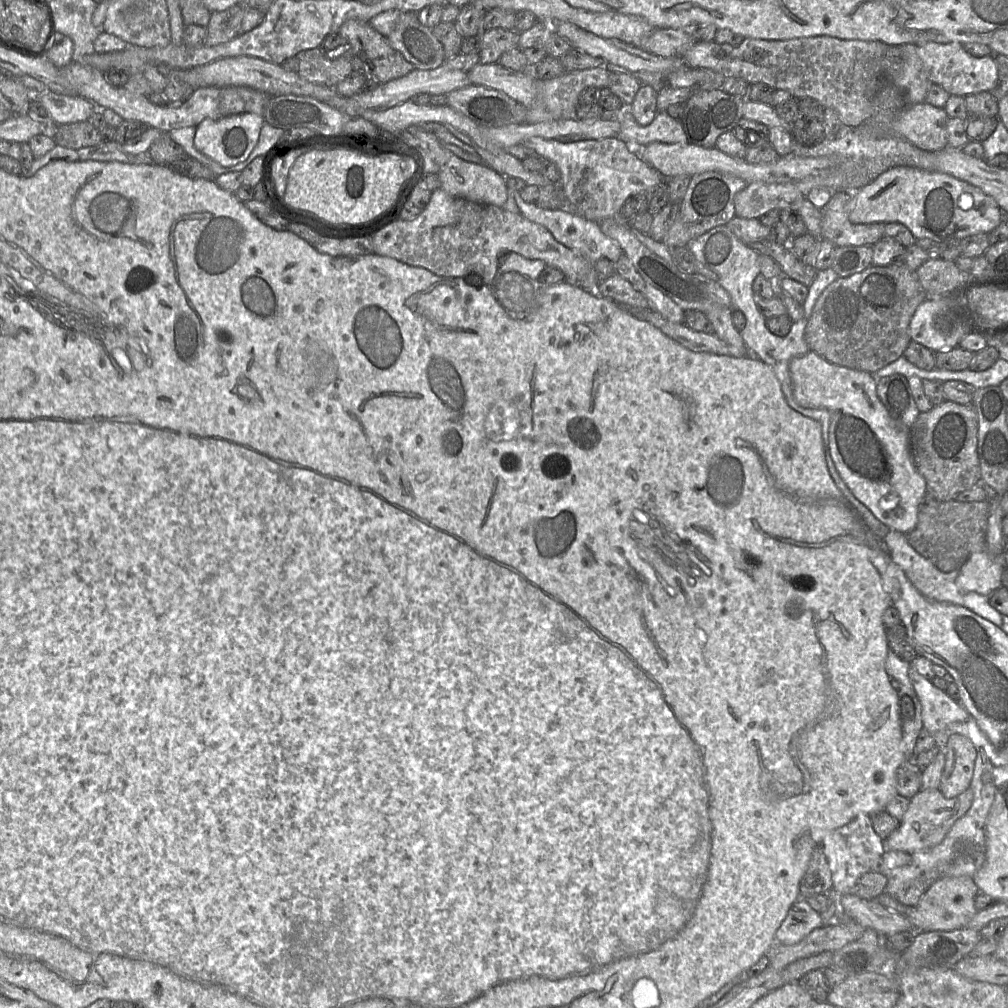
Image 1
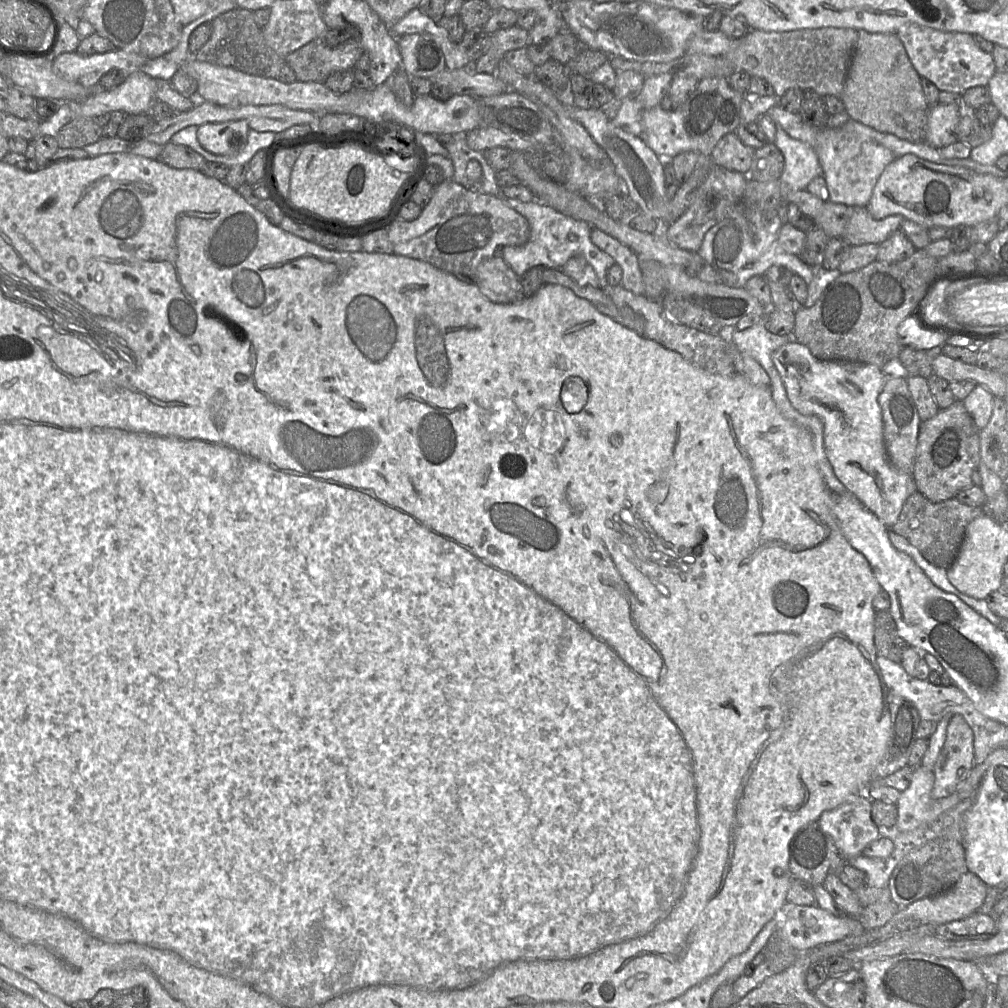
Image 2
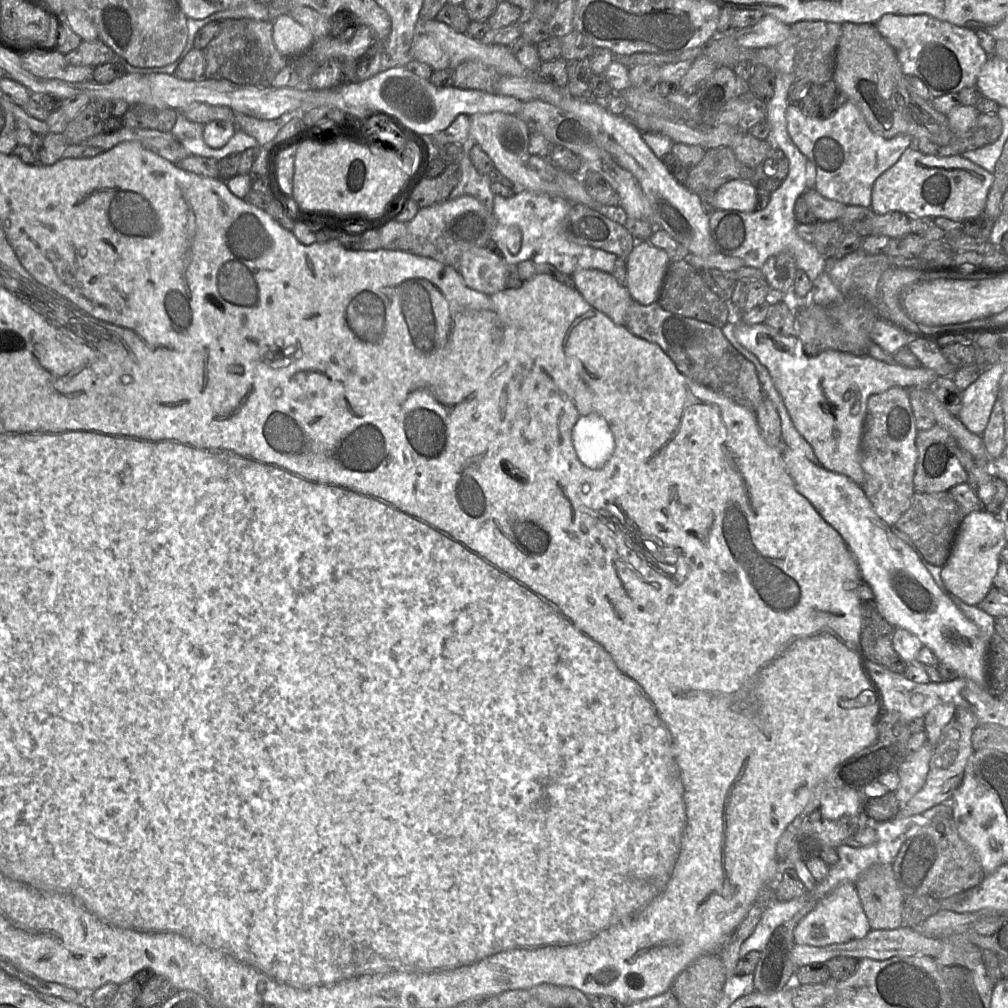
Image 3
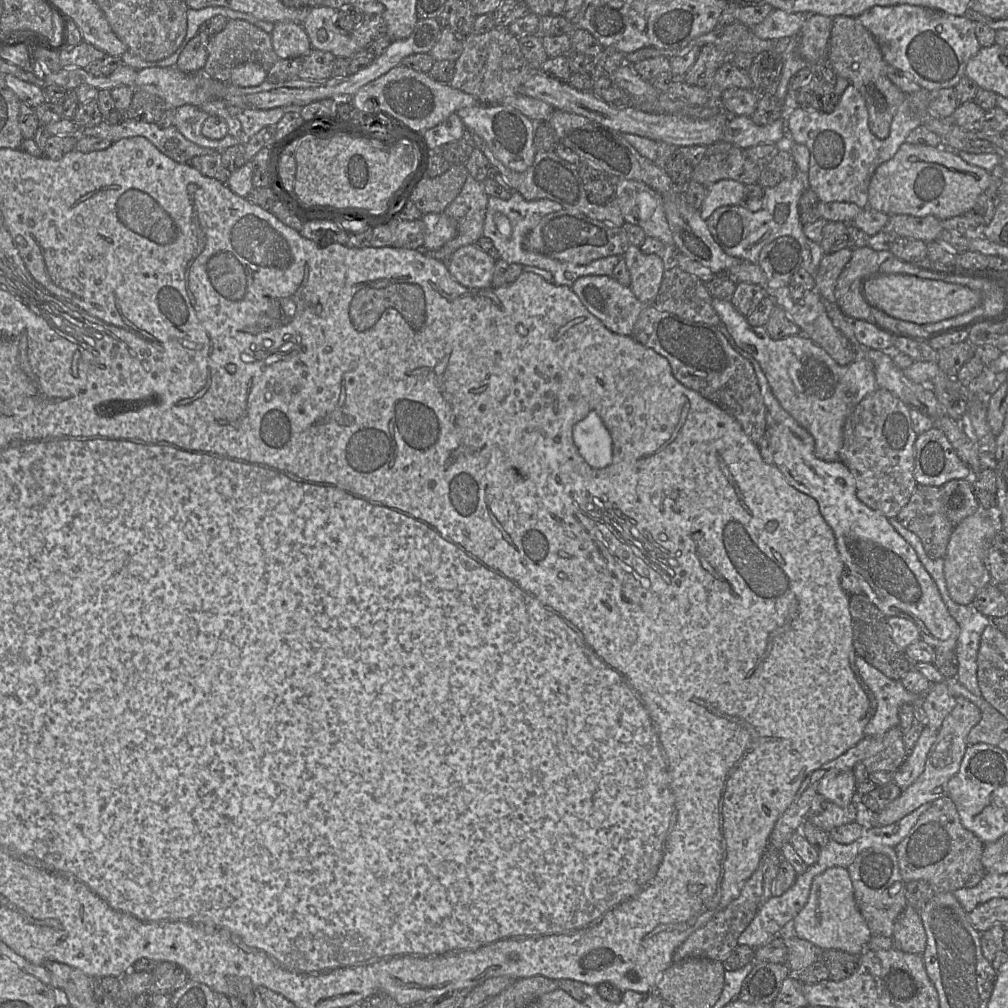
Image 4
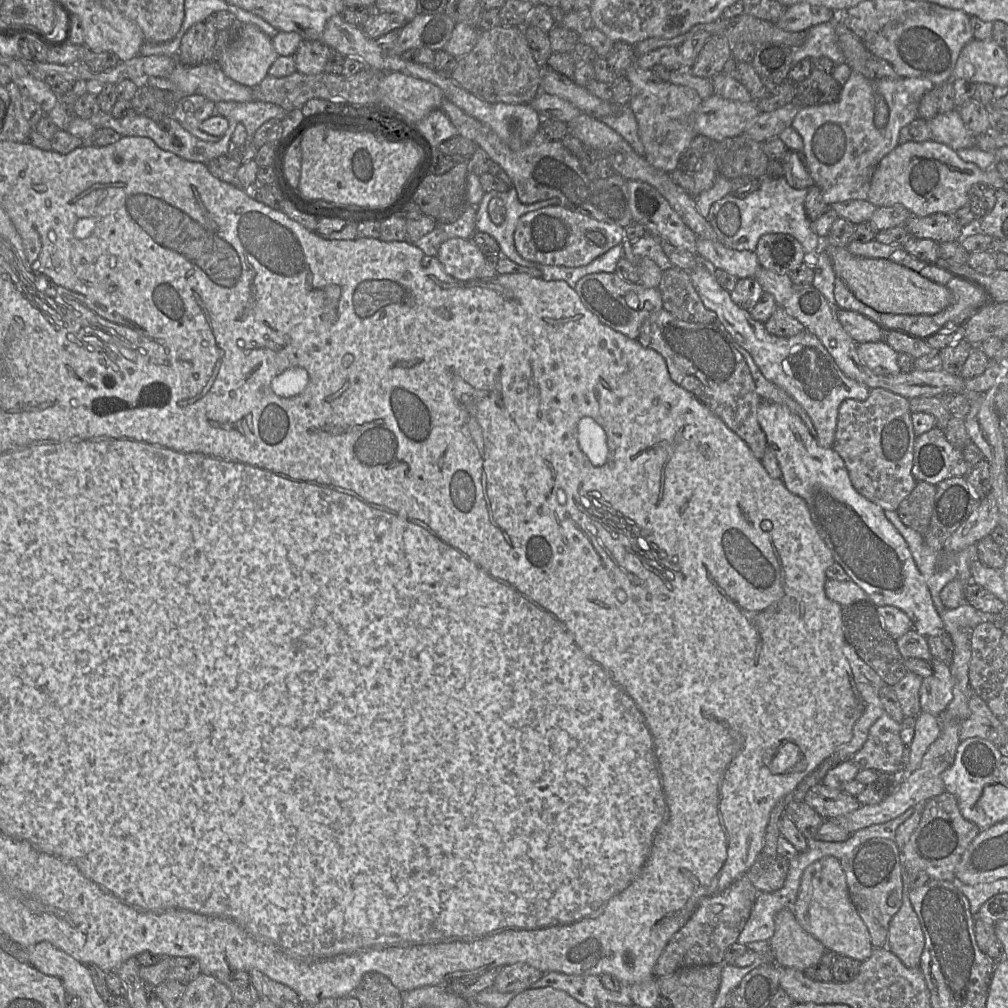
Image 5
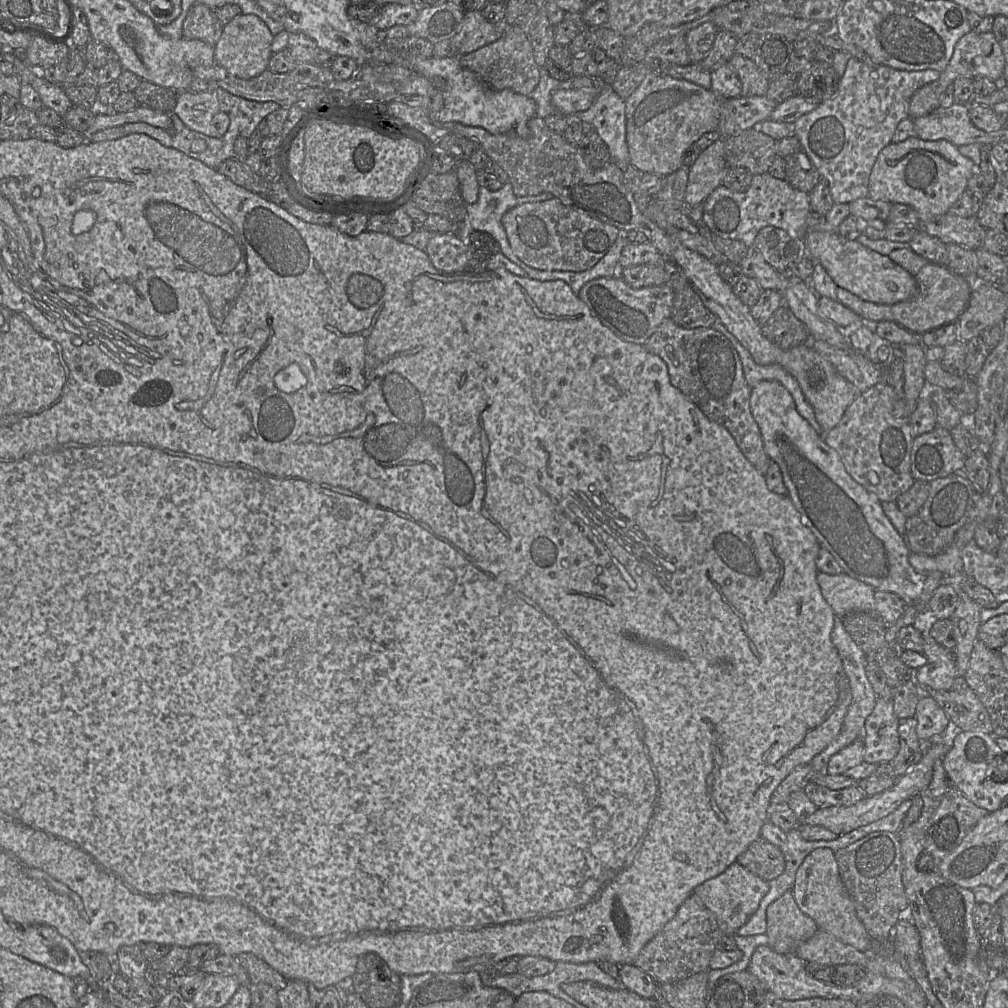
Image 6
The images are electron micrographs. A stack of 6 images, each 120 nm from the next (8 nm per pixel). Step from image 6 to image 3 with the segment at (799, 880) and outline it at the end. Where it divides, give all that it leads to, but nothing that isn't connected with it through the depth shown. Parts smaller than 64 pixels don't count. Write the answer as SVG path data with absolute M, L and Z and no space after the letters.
M843 882L822 898L815 909L799 921L794 930L794 941L800 945L823 947L863 938L870 930L871 926L859 898L856 884Z

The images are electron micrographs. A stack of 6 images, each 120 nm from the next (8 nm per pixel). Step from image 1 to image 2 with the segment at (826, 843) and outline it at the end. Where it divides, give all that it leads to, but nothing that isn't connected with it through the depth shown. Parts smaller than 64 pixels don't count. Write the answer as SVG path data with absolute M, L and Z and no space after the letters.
M855 795L837 808L823 812L818 819L847 862L862 855L867 845L881 837L871 818L871 805L867 795Z

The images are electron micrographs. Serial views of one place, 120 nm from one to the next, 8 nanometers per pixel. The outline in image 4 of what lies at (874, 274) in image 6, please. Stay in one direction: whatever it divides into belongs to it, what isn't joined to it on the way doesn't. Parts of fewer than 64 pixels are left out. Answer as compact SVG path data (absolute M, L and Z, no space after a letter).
M876 274L864 281L863 296L875 306L896 319L916 324L935 323L964 314L979 305L982 295L966 286L912 275Z

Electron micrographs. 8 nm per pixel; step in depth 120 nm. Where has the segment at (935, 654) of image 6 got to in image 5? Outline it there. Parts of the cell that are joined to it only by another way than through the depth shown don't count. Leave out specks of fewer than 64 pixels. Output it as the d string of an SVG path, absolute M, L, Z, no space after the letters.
M931 659L932 675L922 679L919 691L921 710L939 717L953 698L950 665Z

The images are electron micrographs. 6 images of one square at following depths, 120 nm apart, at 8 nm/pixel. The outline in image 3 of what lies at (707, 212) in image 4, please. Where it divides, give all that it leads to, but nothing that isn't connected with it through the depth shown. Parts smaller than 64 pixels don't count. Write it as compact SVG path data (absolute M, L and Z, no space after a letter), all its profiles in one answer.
M730 181L715 191L715 210L754 212L757 204L755 183Z

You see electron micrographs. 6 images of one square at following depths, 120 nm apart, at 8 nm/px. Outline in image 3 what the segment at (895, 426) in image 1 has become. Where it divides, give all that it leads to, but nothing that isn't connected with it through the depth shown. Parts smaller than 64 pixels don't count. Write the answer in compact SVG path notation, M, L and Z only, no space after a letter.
M740 315L734 319L736 339L768 369L795 428L812 446L819 464L829 471L849 477L860 486L865 481L861 466L861 440L869 397L892 387L925 388L939 377L934 370L928 368L906 368L896 363L876 360L869 355L856 356L838 351L824 351L810 356L805 353L798 337L782 336L765 323L747 325L739 319Z

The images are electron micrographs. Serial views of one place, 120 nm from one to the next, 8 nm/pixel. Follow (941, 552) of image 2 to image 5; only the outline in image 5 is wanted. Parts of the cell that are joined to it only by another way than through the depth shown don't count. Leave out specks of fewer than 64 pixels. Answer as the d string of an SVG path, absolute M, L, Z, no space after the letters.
M917 482L896 510L901 521L921 535L925 534L929 527L935 493L935 485Z

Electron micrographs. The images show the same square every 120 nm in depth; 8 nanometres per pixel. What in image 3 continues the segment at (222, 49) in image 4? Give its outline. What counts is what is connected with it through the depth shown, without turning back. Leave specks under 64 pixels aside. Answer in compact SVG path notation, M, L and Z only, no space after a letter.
M227 18L221 29L202 50L206 67L204 78L228 80L237 85L269 87L289 59L279 53L272 37L272 22L249 18Z

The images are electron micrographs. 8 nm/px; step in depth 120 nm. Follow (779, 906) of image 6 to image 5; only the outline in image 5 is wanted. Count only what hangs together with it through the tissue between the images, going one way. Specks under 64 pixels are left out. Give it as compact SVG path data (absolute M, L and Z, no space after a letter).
M793 910L779 911L774 920L775 933L769 942L775 965L804 972L820 963L826 948L801 927Z

